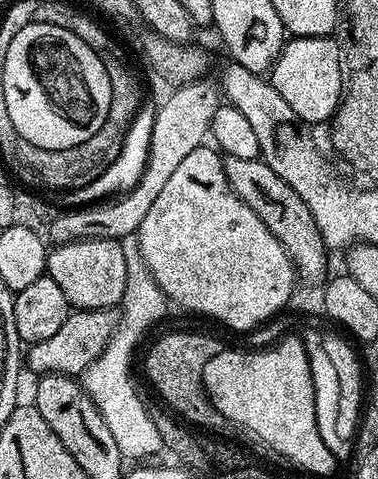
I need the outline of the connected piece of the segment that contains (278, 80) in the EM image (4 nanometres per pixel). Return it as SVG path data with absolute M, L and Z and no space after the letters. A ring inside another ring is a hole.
M321 35L320 37L287 38L286 44L278 54L278 60L268 72L271 85L288 101L292 113L303 124L322 123L333 119L338 104L344 94L344 51L338 48L337 38Z

